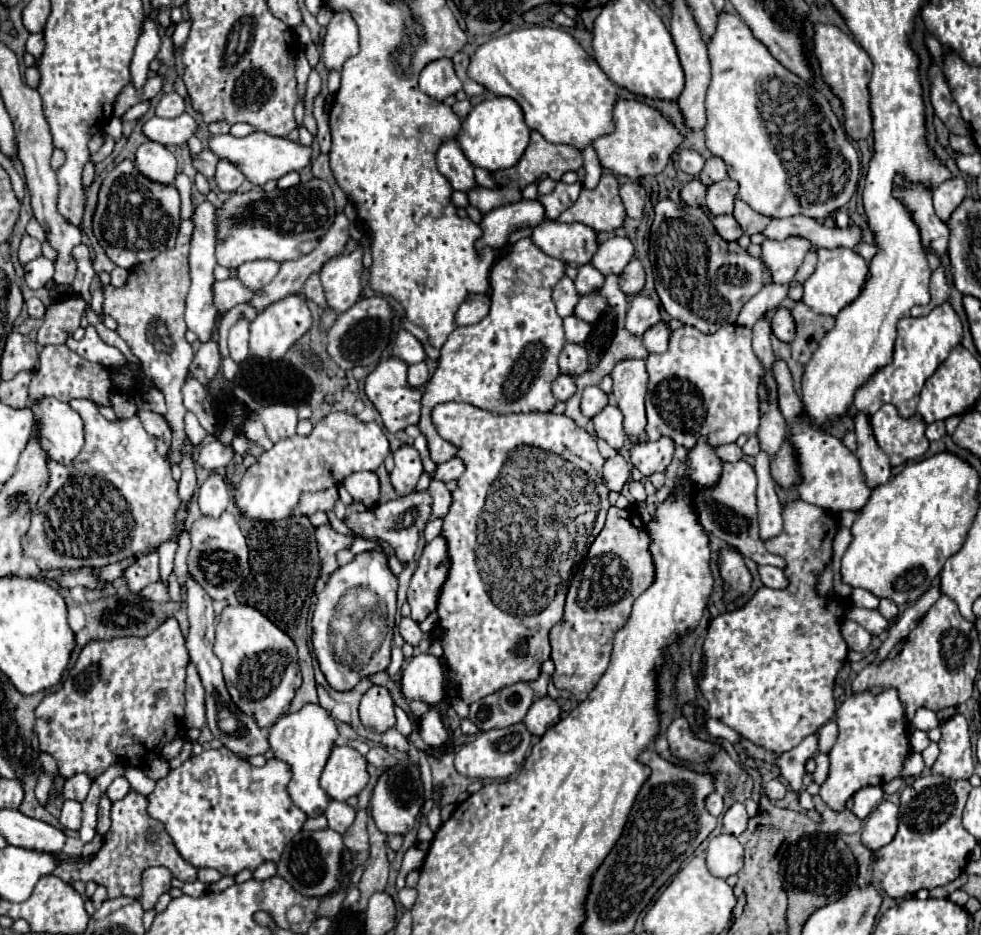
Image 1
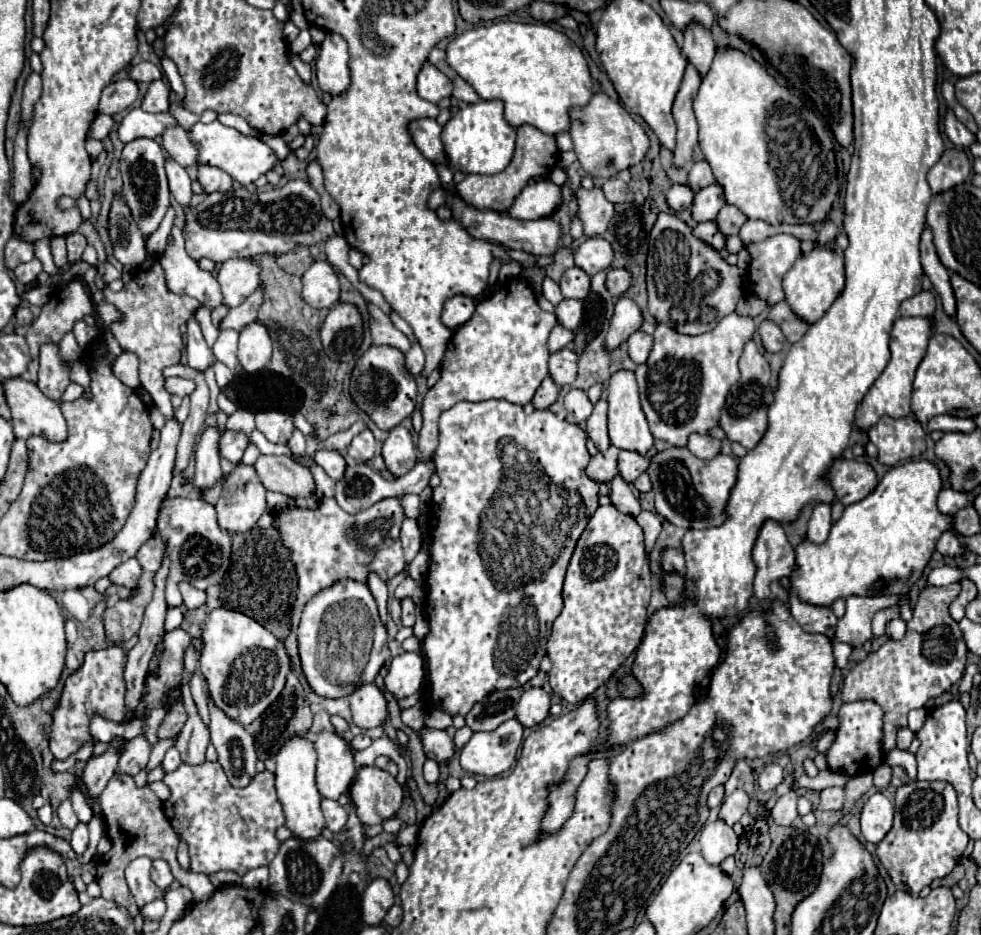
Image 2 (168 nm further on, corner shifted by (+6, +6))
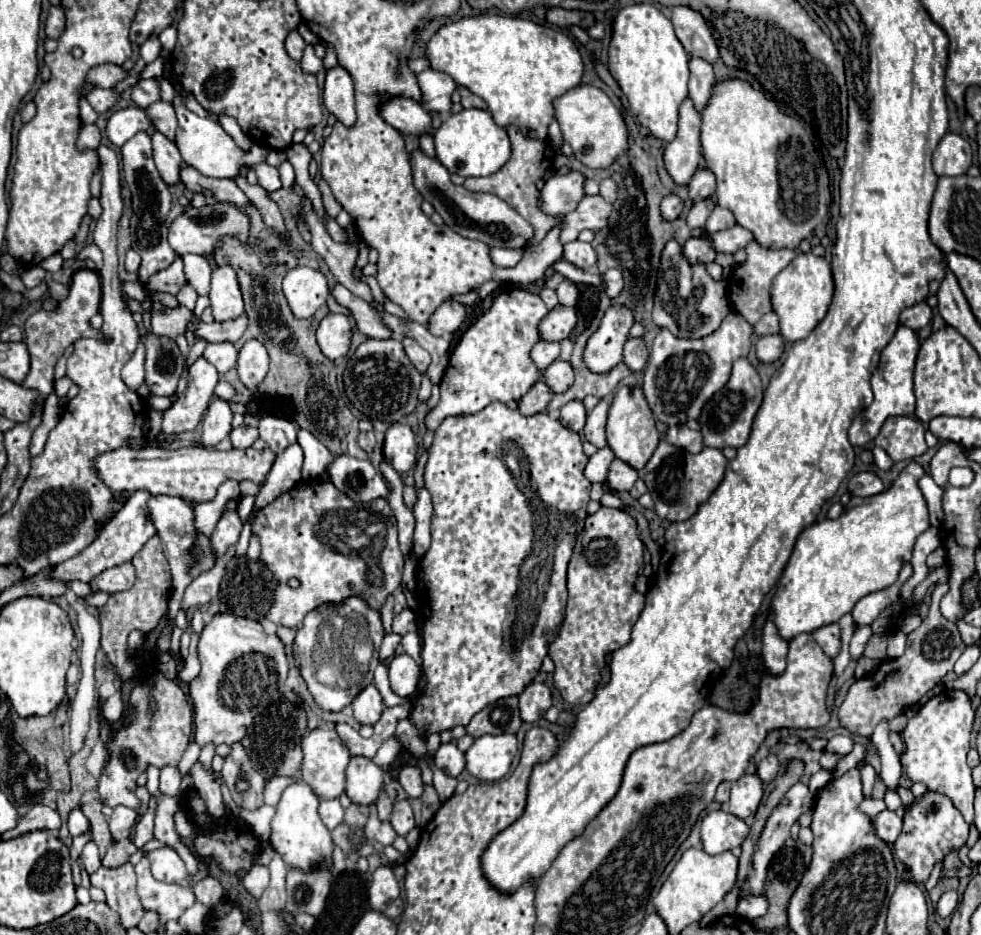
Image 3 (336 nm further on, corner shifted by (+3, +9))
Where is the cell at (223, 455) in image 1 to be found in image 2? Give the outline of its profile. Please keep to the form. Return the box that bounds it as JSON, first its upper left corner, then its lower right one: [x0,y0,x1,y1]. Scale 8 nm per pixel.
[220,430,248,464]

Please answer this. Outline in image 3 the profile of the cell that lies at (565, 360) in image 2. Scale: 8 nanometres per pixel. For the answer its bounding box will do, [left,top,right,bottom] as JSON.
[543,359,573,393]

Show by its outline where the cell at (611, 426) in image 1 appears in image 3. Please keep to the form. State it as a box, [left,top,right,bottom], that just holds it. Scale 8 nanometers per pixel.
[585,401,609,449]

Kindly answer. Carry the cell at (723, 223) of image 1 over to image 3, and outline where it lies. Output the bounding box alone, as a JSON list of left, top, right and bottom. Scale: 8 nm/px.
[683,239,715,265]

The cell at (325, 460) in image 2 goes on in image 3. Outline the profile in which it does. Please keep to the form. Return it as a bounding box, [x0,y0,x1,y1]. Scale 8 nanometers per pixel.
[297,429,333,479]

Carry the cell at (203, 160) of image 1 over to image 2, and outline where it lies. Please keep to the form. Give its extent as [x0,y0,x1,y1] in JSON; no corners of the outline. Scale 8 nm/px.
[162,126,198,168]

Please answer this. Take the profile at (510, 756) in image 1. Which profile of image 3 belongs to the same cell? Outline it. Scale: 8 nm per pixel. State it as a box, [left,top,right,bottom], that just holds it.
[465,735,515,781]

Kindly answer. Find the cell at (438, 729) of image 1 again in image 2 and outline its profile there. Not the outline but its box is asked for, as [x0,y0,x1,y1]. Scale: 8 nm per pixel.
[418,726,452,762]

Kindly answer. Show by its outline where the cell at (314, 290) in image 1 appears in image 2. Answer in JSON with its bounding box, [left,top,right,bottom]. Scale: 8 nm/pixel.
[276,246,314,276]

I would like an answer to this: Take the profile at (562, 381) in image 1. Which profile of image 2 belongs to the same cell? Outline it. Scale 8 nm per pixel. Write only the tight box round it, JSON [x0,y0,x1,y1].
[532,376,560,408]

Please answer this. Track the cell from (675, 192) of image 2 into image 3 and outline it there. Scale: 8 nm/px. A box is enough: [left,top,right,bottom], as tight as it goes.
[661,195,683,221]

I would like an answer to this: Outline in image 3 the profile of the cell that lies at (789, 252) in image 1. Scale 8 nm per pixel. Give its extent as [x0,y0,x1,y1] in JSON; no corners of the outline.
[727,241,797,325]

